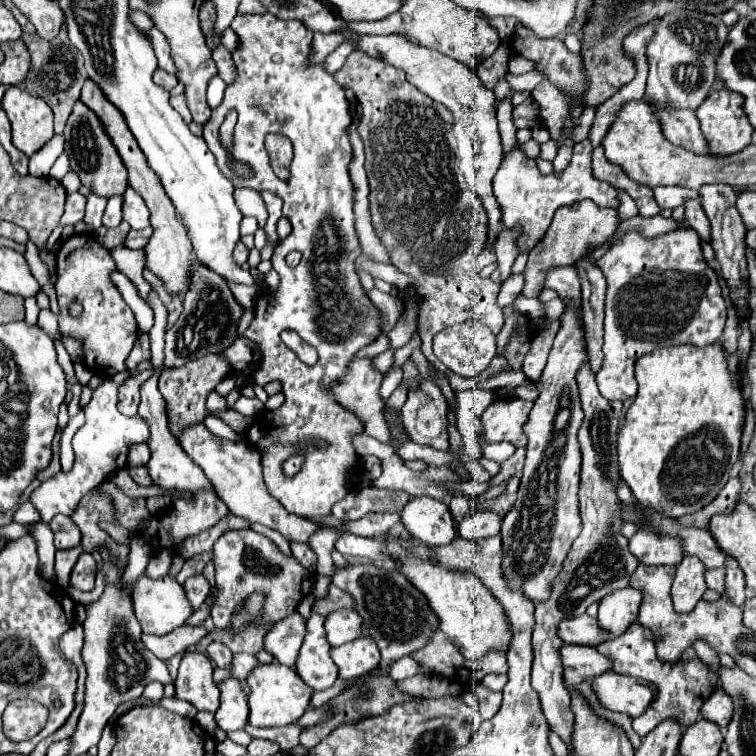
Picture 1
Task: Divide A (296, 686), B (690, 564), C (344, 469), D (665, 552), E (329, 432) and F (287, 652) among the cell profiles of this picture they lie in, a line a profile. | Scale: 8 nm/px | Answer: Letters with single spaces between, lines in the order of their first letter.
A
B
C E
D
F

